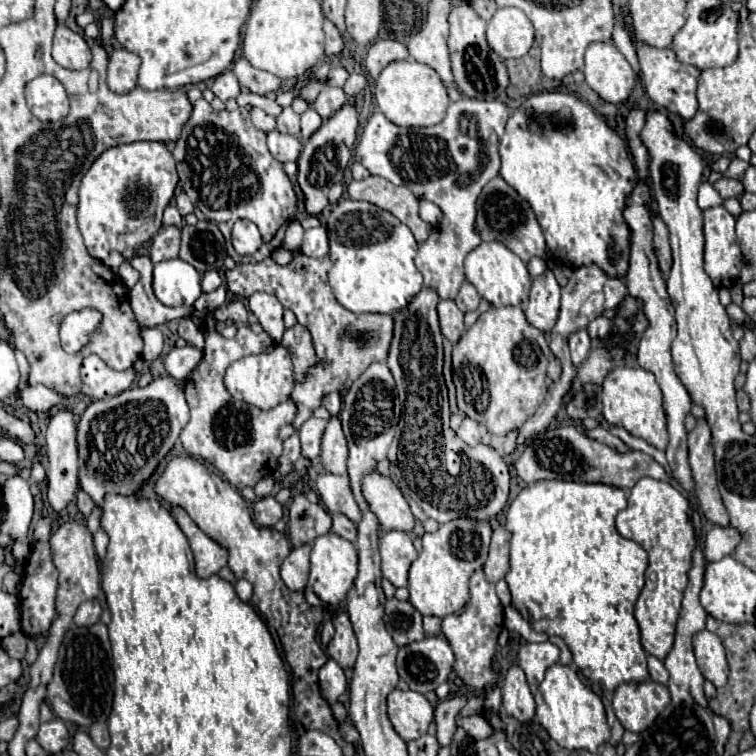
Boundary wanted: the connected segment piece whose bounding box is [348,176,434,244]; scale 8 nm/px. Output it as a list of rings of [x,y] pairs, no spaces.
[[[368,176],[364,180],[352,180],[348,184],[348,194],[352,200],[366,200],[382,210],[392,212],[412,230],[418,244],[422,244],[434,228],[418,216],[418,198],[406,186],[394,186],[380,176]]]

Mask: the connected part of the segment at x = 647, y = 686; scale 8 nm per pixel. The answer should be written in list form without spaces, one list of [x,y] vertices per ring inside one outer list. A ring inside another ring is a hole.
[[[646,680],[642,684],[624,682],[616,688],[612,700],[616,718],[620,720],[624,730],[630,730],[634,734],[646,730],[668,704],[668,688],[652,680]]]

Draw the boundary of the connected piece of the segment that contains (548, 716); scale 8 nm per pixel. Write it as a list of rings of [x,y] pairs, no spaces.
[[[564,664],[550,666],[534,698],[537,705],[536,720],[546,728],[550,738],[558,742],[562,748],[598,752],[600,746],[608,742],[610,726],[606,722],[602,698],[578,678],[572,666],[564,666]]]

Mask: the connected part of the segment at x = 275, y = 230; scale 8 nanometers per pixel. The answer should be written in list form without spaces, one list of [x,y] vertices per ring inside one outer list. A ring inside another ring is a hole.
[[[204,98],[196,100],[194,110],[192,110],[192,114],[190,114],[190,118],[188,118],[188,122],[186,122],[186,126],[182,130],[182,136],[176,142],[172,154],[174,154],[178,172],[180,172],[180,186],[188,194],[188,198],[192,200],[196,216],[198,218],[204,216],[204,220],[214,222],[222,230],[222,234],[224,234],[224,238],[228,242],[228,254],[236,264],[262,262],[274,250],[278,250],[282,246],[284,230],[286,230],[288,222],[296,218],[296,212],[298,212],[298,196],[296,196],[296,190],[294,190],[290,178],[284,172],[282,162],[274,160],[272,154],[268,152],[266,134],[252,124],[250,112],[246,108],[238,108],[234,112],[214,110]],[[238,218],[246,218],[246,220],[254,222],[258,226],[260,234],[262,234],[264,244],[252,256],[240,256],[230,246],[230,230],[232,230],[232,224]]]

